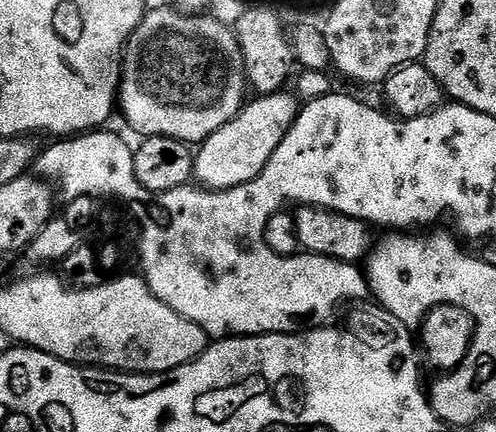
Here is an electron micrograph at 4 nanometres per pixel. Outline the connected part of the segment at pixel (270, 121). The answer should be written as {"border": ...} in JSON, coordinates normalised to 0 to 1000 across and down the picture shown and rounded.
{"border":[[[567,208],[554,213],[550,222],[516,222],[494,238],[492,252],[486,255],[448,301],[423,310],[411,331],[401,336],[393,354],[395,396],[391,417],[397,428],[409,431],[429,444],[464,440],[472,431],[488,431],[528,403],[528,394],[544,375],[544,356],[560,347],[560,338],[577,319],[577,310],[589,299],[589,287],[597,280],[601,262],[601,238],[589,222],[579,222],[579,211]]]}

